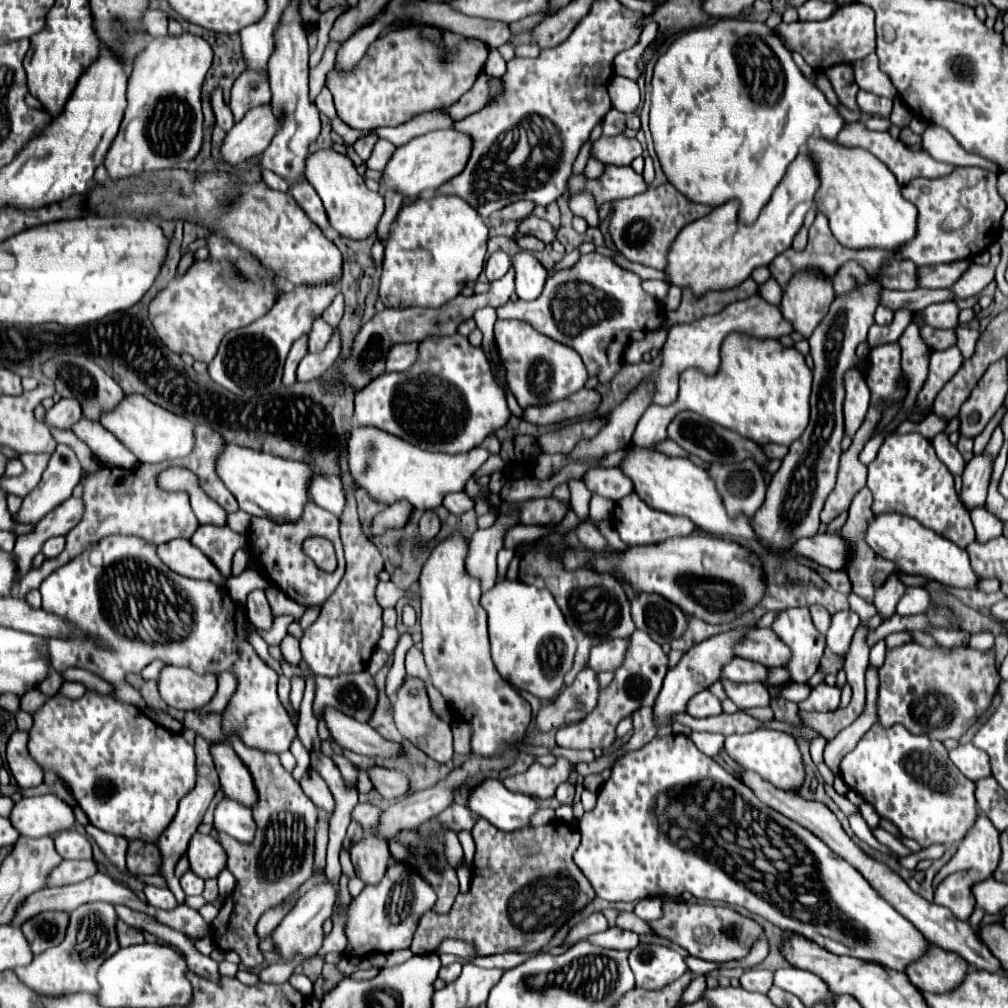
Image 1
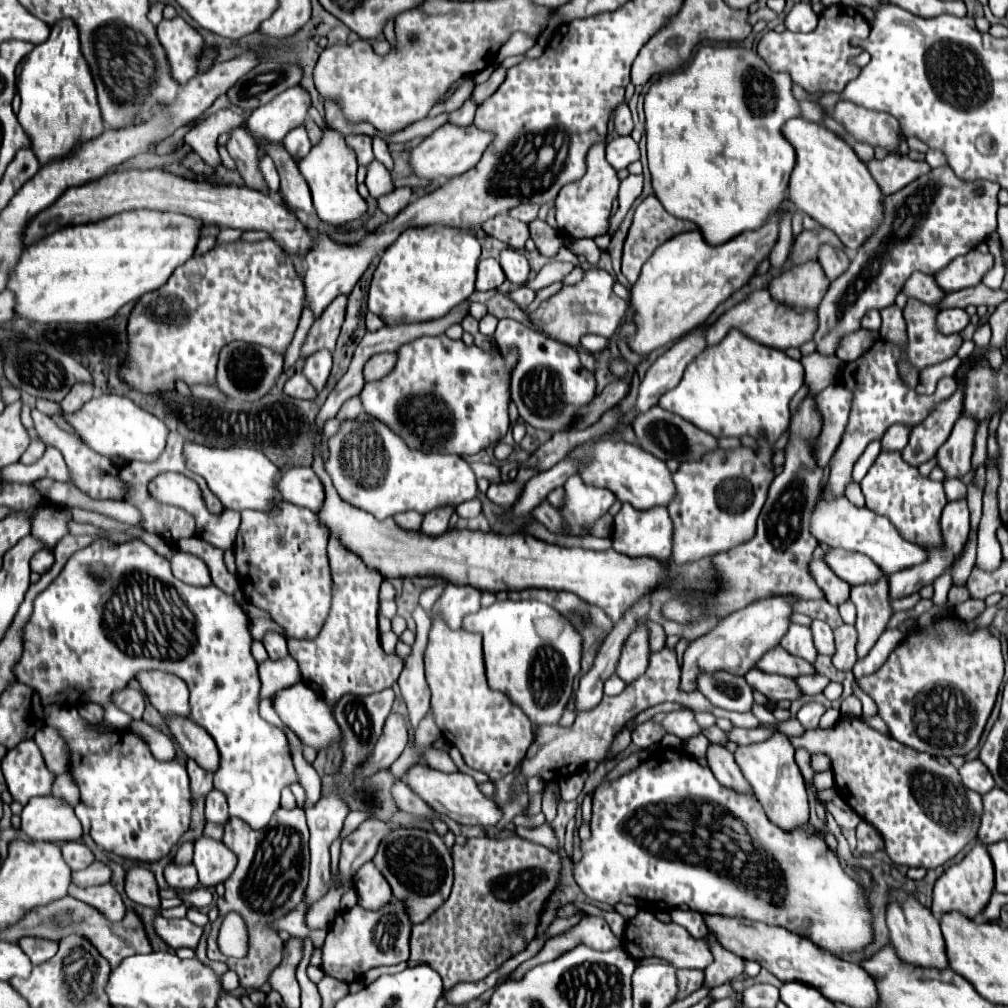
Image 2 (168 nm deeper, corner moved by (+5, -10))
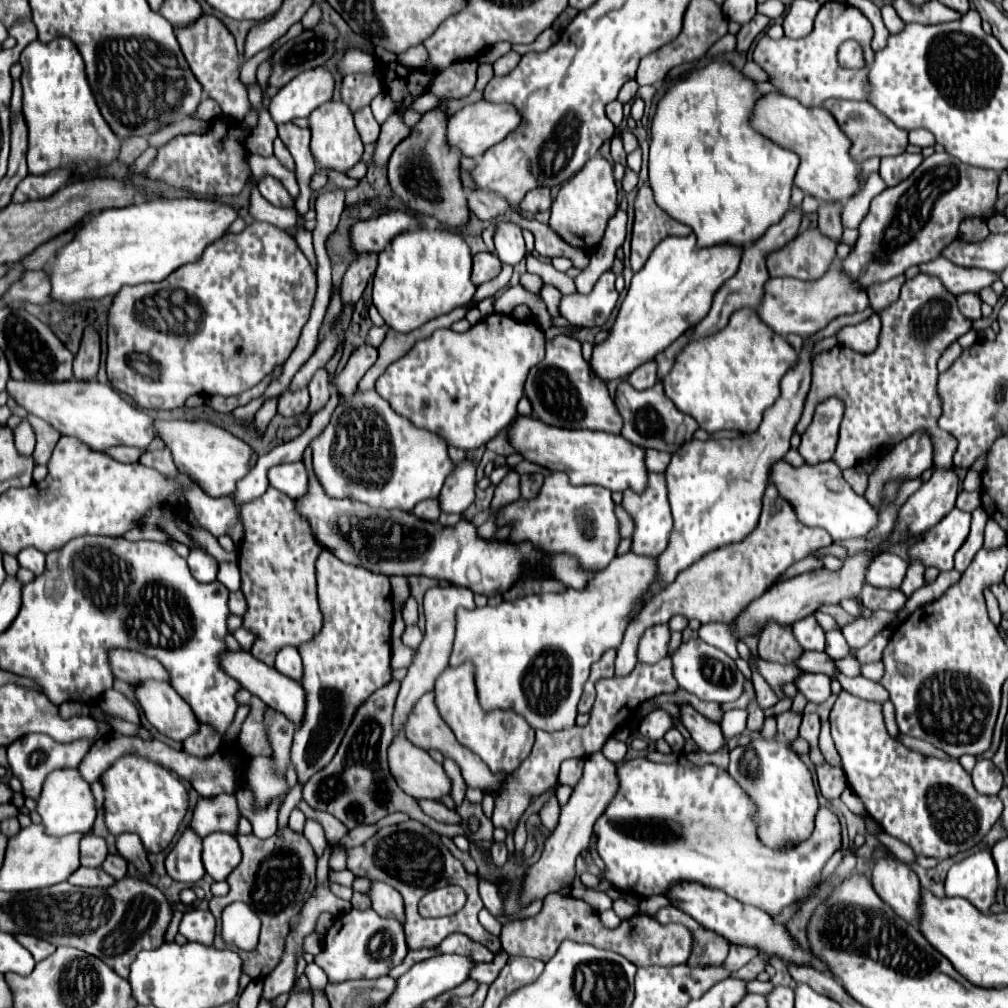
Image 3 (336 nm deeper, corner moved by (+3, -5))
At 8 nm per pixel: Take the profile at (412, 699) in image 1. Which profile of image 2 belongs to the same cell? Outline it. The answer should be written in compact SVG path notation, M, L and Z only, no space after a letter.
M424 748L422 750L422 756L424 756L424 762L434 768L434 770L440 770L440 772L456 772L458 768L454 766L454 762L450 760L448 752L446 750L440 750L440 748Z

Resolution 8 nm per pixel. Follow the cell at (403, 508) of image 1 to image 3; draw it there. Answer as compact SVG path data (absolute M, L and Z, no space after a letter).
M432 499L432 501L420 501L420 505L416 505L414 509L412 509L412 513L416 515L416 517L420 517L420 519L428 519L428 521L438 521L438 517L440 517L440 503L438 503L438 499Z

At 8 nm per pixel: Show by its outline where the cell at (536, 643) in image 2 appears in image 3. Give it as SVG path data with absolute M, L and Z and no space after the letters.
M628 551L618 555L606 569L592 577L588 589L566 589L560 595L528 595L516 601L504 601L496 607L486 605L472 611L460 609L460 613L456 613L456 641L450 665L472 661L478 701L484 711L512 709L522 715L530 727L548 733L570 729L576 723L578 701L592 663L596 663L608 649L620 647L624 631L632 615L642 609L642 601L652 581L656 581L656 557L640 557Z

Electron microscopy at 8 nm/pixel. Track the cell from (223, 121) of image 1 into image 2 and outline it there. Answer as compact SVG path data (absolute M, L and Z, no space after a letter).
M236 126L230 130L226 150L236 160L238 172L242 174L246 186L250 186L254 190L268 192L264 182L262 182L260 170L258 170L258 148L256 148L254 140L242 130L242 126Z

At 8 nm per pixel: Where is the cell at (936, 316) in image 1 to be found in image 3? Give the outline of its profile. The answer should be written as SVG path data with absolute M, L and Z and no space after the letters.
M964 293L958 297L958 307L962 311L964 317L968 319L980 319L982 313L980 313L980 307L982 307L982 299L978 293Z

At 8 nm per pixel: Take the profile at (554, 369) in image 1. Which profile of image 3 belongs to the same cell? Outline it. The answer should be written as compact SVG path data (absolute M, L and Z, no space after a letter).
M556 337L554 341L546 341L546 357L530 369L524 391L532 401L532 415L548 425L566 429L598 429L620 435L622 417L608 393L608 387L592 377L590 367L582 357L580 341L574 337Z

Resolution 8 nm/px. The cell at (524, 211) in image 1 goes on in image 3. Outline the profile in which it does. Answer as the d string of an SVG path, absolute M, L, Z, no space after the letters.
M540 187L530 191L524 201L520 203L520 207L526 213L538 213L538 211L548 211L552 205L552 197L550 197L550 189L548 187Z

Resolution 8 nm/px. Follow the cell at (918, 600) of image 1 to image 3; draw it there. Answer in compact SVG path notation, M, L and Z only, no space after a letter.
M912 561L910 567L908 567L906 579L904 579L900 591L902 591L906 597L910 597L910 595L912 595L916 589L920 589L922 585L926 585L926 581L924 581L924 567L922 567L918 561Z

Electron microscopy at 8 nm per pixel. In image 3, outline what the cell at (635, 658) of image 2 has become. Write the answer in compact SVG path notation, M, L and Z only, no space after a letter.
M654 625L650 627L638 647L638 661L642 663L656 663L668 655L668 641L670 641L670 629L668 625Z

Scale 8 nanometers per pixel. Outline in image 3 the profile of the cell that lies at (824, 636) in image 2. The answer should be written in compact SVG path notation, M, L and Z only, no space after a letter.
M828 631L826 633L826 653L832 657L832 659L842 659L850 653L848 649L848 643L844 639L844 635L840 631Z

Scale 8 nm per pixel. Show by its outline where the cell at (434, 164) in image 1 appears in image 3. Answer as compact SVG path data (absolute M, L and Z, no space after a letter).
M480 99L476 103L466 105L448 119L448 143L456 145L466 157L482 157L492 145L500 143L518 125L520 125L520 113L516 111L514 105L490 103Z

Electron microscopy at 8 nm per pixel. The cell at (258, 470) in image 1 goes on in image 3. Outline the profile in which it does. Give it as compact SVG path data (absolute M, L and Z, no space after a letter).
M154 421L156 435L170 449L176 467L196 481L208 495L224 497L234 495L236 483L248 473L250 445L206 421Z

